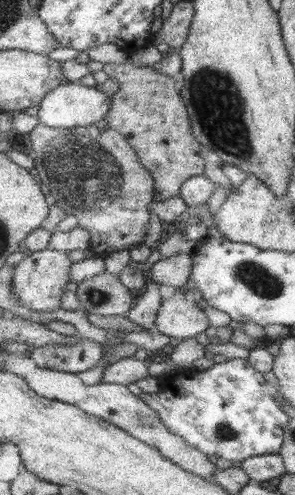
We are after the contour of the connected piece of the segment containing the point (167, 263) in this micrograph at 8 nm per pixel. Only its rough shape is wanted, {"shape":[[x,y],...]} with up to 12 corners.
{"shape":[[178,253],[151,266],[151,279],[181,291],[193,272],[190,255]]}

